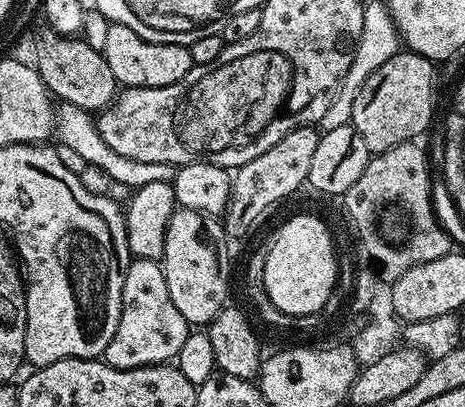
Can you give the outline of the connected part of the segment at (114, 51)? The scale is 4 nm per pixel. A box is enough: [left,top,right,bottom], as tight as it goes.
[101,23,196,88]

